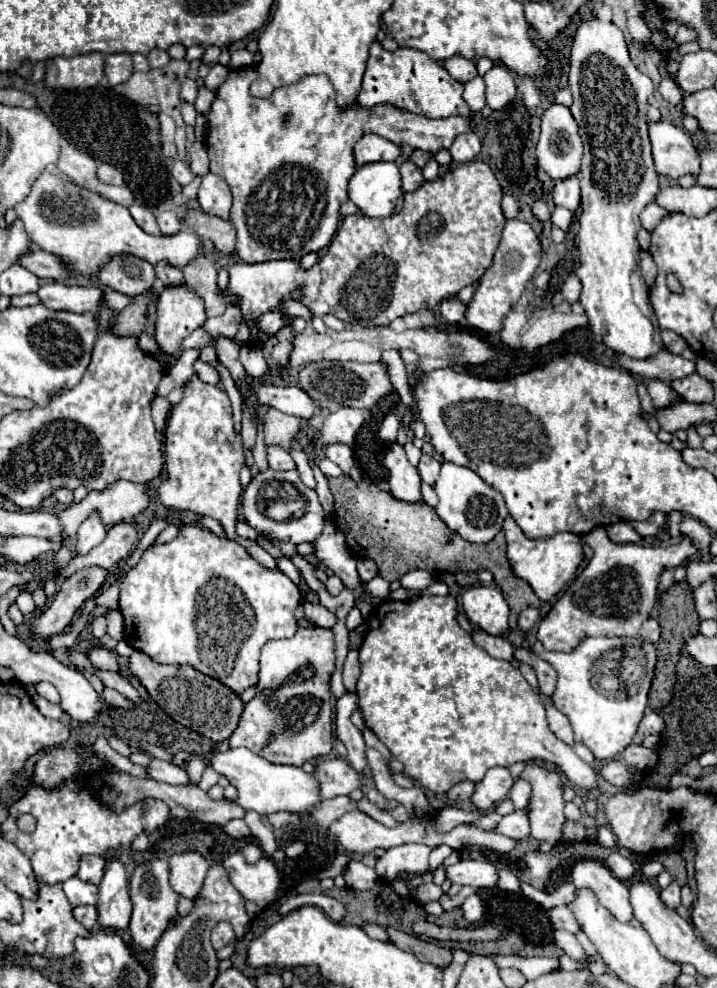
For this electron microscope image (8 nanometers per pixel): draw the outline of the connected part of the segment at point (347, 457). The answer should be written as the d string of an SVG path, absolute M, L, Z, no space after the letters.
M341 442L329 444L329 446L325 448L325 454L327 454L329 460L333 460L335 464L339 464L345 474L349 474L351 466L353 466L353 448L351 448L351 446L341 444Z

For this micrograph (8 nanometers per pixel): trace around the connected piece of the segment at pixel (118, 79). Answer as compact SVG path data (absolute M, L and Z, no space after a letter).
M109 54L105 58L105 76L111 86L119 86L127 82L133 74L131 54Z

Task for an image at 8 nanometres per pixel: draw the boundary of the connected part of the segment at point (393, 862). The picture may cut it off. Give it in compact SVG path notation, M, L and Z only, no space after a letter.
M401 844L391 850L383 858L377 858L375 872L379 878L392 881L399 872L427 872L429 870L429 854L431 846L425 844Z

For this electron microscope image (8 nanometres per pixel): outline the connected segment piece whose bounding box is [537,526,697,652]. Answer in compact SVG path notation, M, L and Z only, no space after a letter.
M603 526L595 528L585 538L587 546L593 548L593 558L539 624L537 640L541 640L547 650L571 652L589 636L639 636L641 624L655 606L657 582L663 568L681 566L697 552L687 538L683 538L679 546L661 548L647 544L613 544Z

